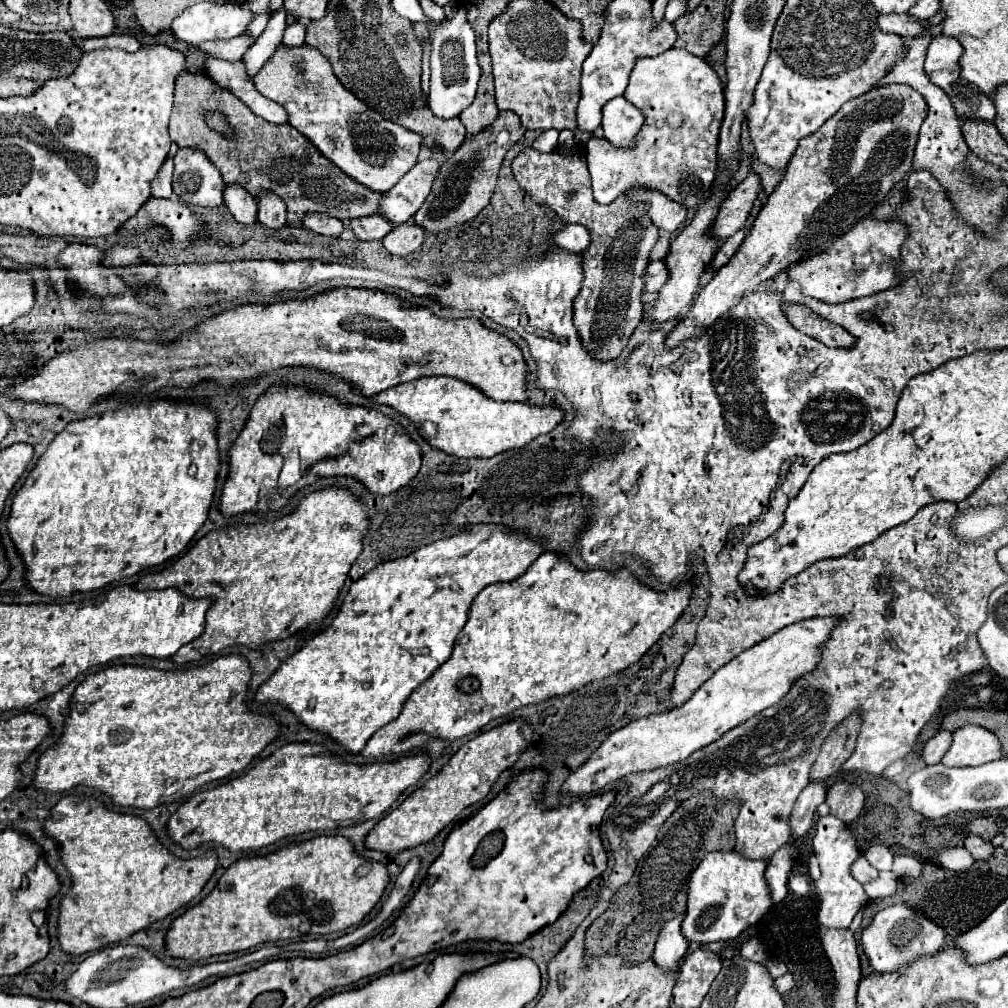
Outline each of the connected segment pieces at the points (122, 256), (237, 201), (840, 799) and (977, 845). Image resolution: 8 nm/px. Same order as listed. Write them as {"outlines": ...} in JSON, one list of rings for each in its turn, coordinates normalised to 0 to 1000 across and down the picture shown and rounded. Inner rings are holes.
{"outlines":[[[[113,246],[103,252],[103,262],[111,264],[127,264],[127,262],[145,262],[135,246]]],[[[224,183],[222,202],[236,220],[248,222],[254,218],[254,196],[240,183]]],[[[829,776],[819,790],[819,798],[823,800],[823,808],[833,812],[835,815],[847,815],[857,800],[857,788],[853,780]]],[[[962,827],[958,831],[956,839],[958,839],[958,843],[962,843],[966,853],[978,853],[986,845],[986,839],[982,835],[976,835],[972,829],[966,829],[966,827]]]]}

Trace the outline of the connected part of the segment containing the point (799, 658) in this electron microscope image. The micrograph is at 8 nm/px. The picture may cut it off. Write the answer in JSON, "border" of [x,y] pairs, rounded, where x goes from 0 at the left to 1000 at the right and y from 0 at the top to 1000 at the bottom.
{"border":[[[827,611],[792,615],[772,625],[764,633],[738,645],[720,661],[716,661],[704,675],[700,675],[681,698],[657,708],[639,710],[625,716],[615,726],[605,728],[585,750],[585,754],[563,770],[558,786],[593,786],[601,778],[627,766],[647,764],[653,760],[675,756],[692,742],[706,738],[718,726],[730,722],[732,718],[774,696],[798,669],[808,667],[815,655],[815,645],[823,633],[823,627],[833,617],[835,615]]]}

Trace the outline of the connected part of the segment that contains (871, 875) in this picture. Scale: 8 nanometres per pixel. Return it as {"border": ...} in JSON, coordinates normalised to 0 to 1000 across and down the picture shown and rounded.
{"border":[[[851,851],[851,853],[847,855],[845,865],[847,865],[847,871],[849,871],[851,875],[855,875],[855,877],[865,875],[865,873],[871,871],[871,863],[869,863],[867,859],[863,859],[863,857],[859,855],[859,851]]]}

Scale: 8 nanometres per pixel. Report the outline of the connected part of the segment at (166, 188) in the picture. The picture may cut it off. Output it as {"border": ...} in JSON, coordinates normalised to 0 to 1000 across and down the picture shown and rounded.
{"border":[[[167,157],[157,173],[157,179],[153,179],[151,194],[155,194],[155,196],[169,196],[171,194],[171,173],[173,173],[173,159]]]}

